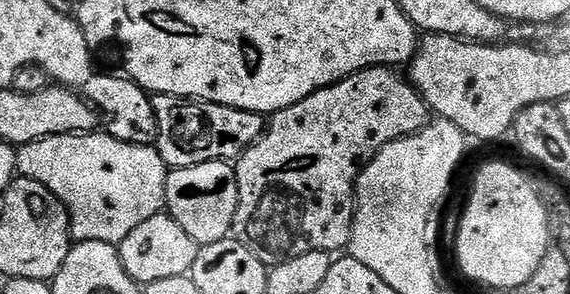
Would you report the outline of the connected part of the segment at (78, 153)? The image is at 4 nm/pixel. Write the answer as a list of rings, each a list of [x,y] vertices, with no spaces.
[[[107,132],[50,136],[21,146],[16,152],[16,169],[19,177],[38,180],[38,184],[58,196],[60,203],[68,209],[72,237],[76,242],[98,240],[118,244],[126,240],[138,224],[143,224],[150,220],[150,216],[165,209],[166,180],[170,167],[164,163],[155,146],[126,144]]]

